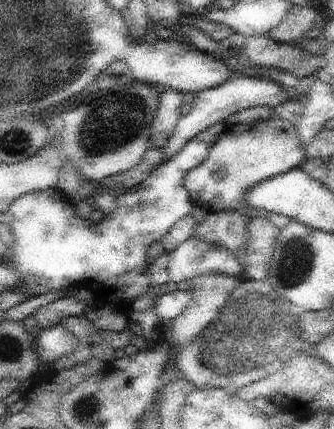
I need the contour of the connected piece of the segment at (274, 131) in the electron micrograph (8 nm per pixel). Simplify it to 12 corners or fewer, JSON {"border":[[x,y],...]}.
{"border":[[287,120],[227,125],[185,174],[194,206],[246,211],[259,182],[306,162]]}

